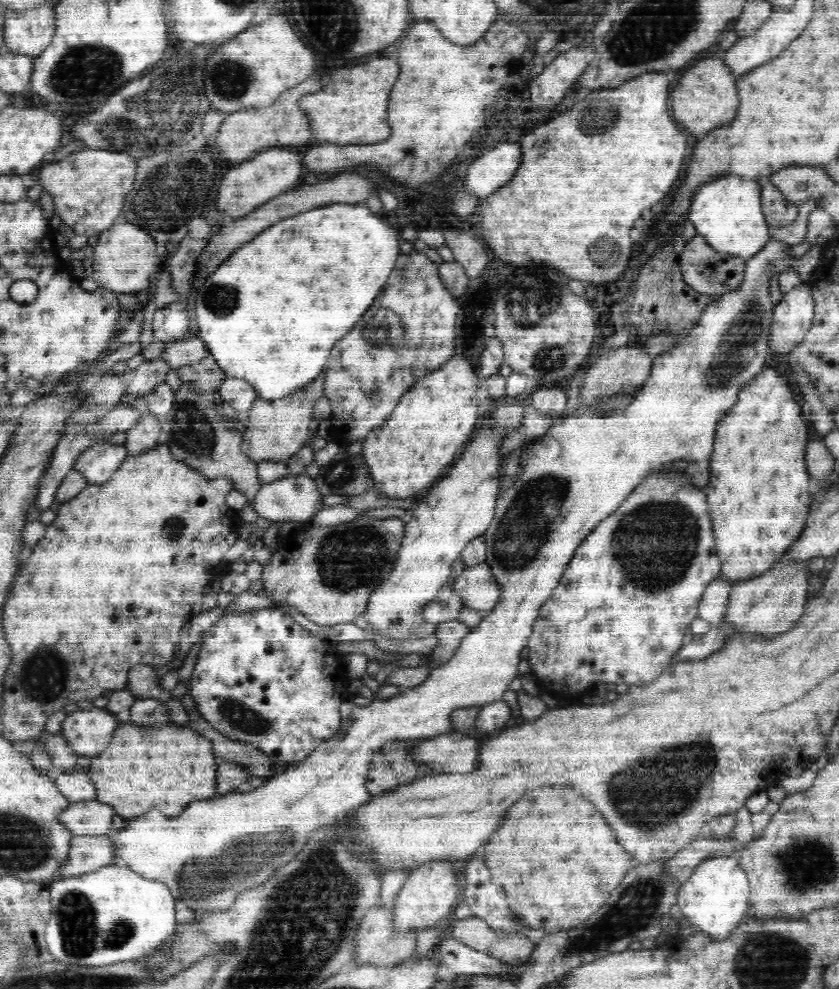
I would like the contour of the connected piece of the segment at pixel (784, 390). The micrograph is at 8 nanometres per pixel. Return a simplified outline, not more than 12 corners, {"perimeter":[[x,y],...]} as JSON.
{"perimeter":[[768,368],[719,422],[708,511],[721,578],[806,526],[803,417]]}

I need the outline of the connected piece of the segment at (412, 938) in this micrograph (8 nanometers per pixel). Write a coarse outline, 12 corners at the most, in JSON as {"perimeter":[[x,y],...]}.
{"perimeter":[[390,910],[363,920],[354,965],[396,966],[418,932],[395,932]]}

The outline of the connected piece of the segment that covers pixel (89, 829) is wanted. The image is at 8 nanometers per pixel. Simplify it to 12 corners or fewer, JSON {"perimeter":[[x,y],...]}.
{"perimeter":[[70,803],[58,821],[78,836],[111,834],[115,808]]}

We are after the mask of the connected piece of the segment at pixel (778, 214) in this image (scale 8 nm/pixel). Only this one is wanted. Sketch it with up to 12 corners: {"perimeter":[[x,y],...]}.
{"perimeter":[[768,184],[762,211],[769,228],[784,228],[798,216],[798,204]]}

